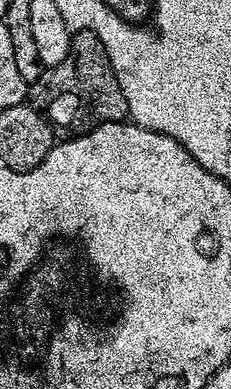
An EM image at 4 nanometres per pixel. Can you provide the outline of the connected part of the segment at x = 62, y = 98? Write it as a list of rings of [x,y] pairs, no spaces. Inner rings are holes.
[[[77,31],[70,41],[70,53],[66,53],[59,65],[41,70],[40,80],[31,84],[30,106],[43,114],[53,128],[60,127],[64,133],[83,133],[91,131],[93,127],[100,127],[103,123],[118,123],[128,115],[128,102],[118,85],[118,77],[106,57],[106,49],[102,41],[89,31]]]

